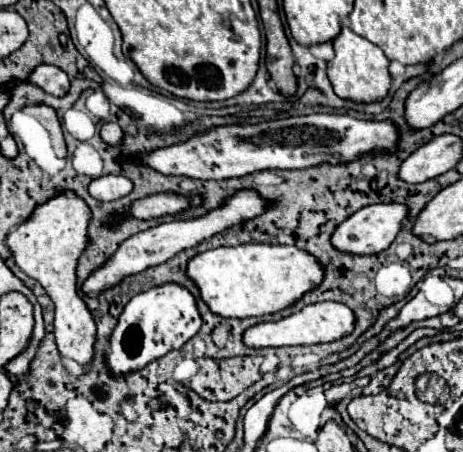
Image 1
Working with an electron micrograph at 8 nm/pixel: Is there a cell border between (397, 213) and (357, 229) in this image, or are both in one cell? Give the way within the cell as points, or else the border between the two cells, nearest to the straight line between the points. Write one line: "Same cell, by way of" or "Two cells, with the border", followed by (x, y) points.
Same cell, by way of (374, 230)

